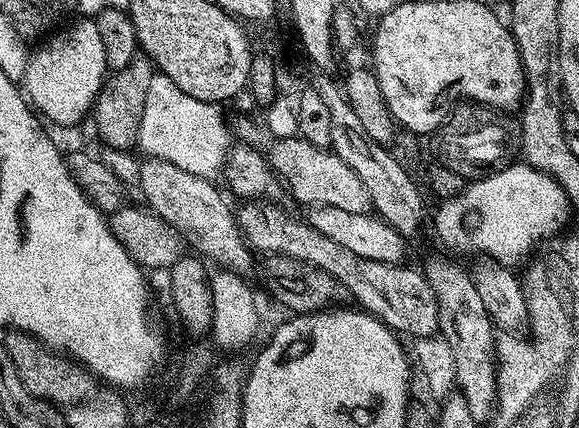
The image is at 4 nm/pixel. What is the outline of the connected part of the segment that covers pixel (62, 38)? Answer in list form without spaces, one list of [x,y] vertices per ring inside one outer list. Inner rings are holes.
[[[79,18],[76,24],[62,28],[48,35],[42,41],[44,44],[36,52],[34,49],[28,55],[21,84],[32,109],[44,121],[52,120],[55,124],[79,124],[83,115],[86,112],[88,115],[94,109],[95,99],[103,89],[109,69],[105,62],[101,33],[98,32],[94,19]]]

